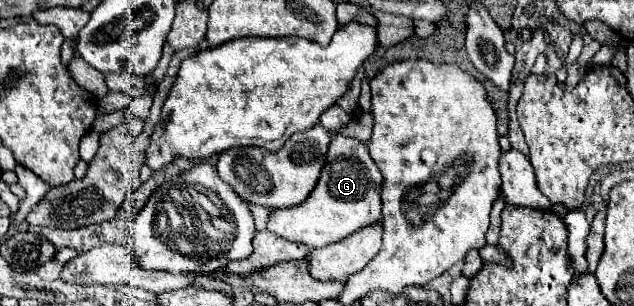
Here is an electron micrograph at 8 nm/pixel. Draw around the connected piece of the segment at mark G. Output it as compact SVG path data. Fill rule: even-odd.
M334 136L326 154L322 176L314 192L300 206L272 210L268 220L268 230L272 230L274 234L286 240L304 242L310 248L320 248L332 242L340 242L360 228L382 222L380 186L382 186L382 176L378 166L370 158L368 146L356 138Z

